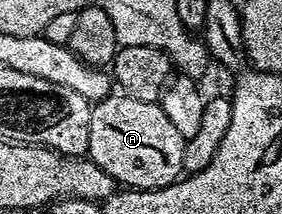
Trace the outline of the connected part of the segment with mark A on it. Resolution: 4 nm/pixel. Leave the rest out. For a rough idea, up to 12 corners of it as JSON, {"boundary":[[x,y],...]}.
{"boundary":[[158,102],[92,106],[86,154],[127,189],[184,174],[185,140]]}

